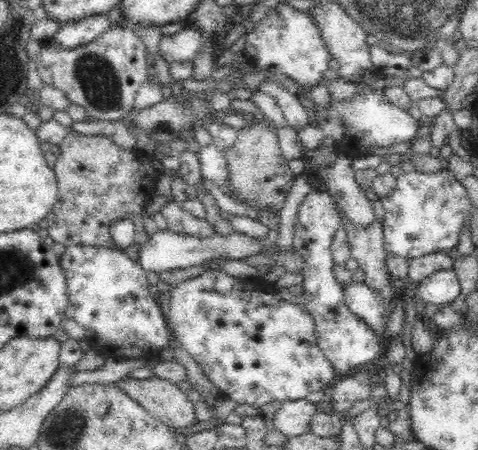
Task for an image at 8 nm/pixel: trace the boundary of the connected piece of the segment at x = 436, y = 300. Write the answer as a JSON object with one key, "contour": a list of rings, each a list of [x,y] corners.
{"contour":[[[452,269],[439,270],[419,282],[417,293],[420,305],[434,304],[438,307],[452,302],[460,292],[458,277]]]}

